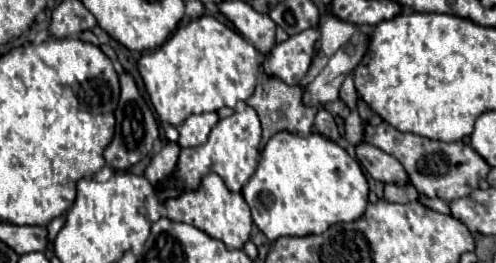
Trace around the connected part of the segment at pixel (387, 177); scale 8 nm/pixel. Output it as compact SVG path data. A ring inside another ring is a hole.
M358 143L356 145L356 159L362 163L362 167L378 181L382 183L406 183L406 171L402 169L400 161L384 153L382 149L370 145L370 143Z

